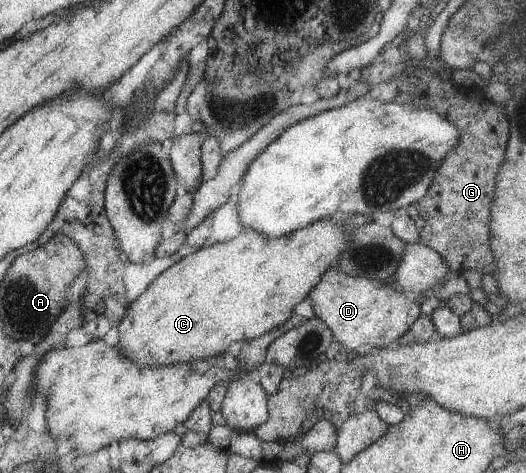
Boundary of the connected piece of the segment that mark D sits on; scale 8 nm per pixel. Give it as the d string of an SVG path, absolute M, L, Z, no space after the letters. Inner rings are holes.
M335 268L326 269L308 296L316 315L330 331L334 342L342 349L360 351L368 344L386 348L398 340L420 316L420 304L388 282L349 276Z

